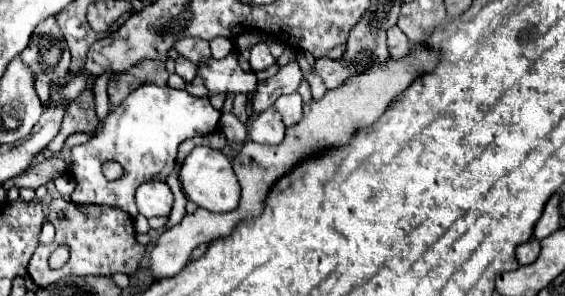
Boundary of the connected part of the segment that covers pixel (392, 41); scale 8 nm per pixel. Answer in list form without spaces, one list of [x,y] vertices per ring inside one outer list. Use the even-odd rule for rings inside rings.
[[[392,26],[388,30],[388,50],[390,50],[390,58],[394,58],[394,60],[404,58],[410,52],[408,48],[414,48],[412,42],[408,40],[408,36],[398,26]]]

